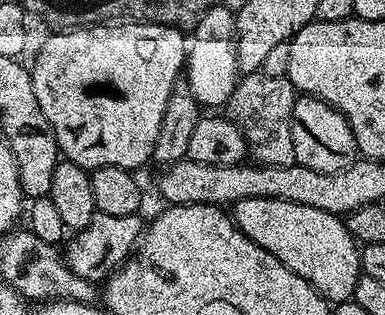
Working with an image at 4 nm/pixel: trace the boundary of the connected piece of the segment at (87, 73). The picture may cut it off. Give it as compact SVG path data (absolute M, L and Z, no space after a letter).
M139 22L95 24L47 35L34 58L30 79L36 100L40 100L44 116L48 116L59 151L88 172L105 166L134 172L137 166L149 163L154 156L156 136L160 136L160 122L164 120L172 88L180 81L186 65L187 35L177 26Z

